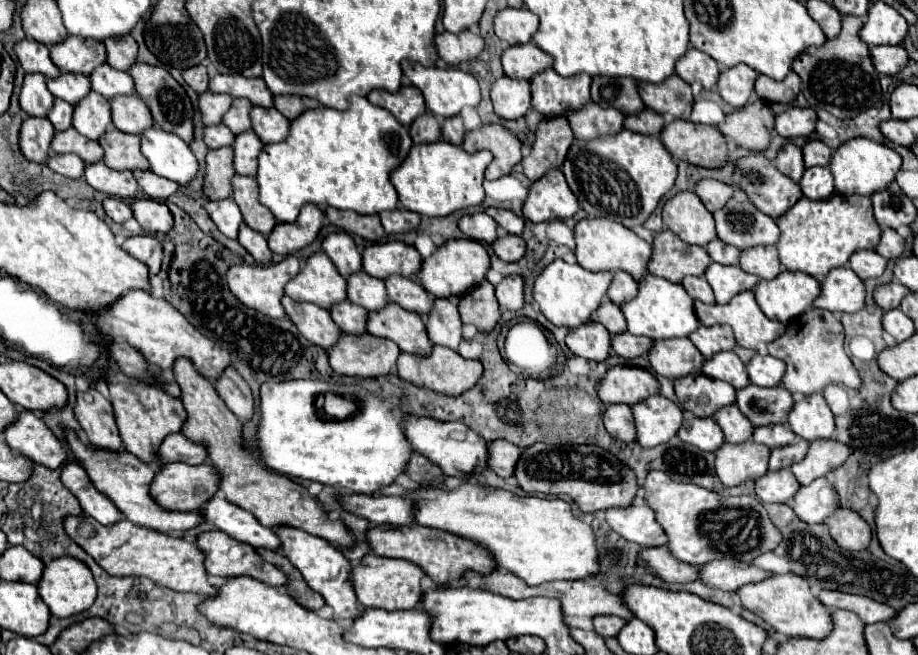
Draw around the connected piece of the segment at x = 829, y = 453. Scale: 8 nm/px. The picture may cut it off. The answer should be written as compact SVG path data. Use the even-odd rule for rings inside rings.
M815 440L799 464L793 464L795 478L805 486L827 472L837 470L849 458L849 448L837 440Z

